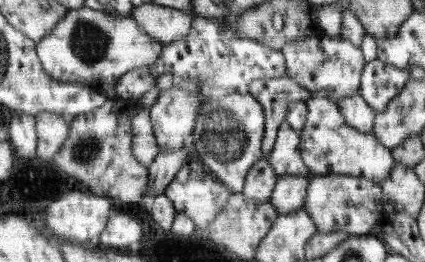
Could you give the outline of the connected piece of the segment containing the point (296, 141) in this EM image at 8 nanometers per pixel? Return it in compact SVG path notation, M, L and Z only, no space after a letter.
M287 119L280 124L274 146L265 158L272 164L278 177L290 174L311 179L314 176L300 157L300 133L290 126Z

